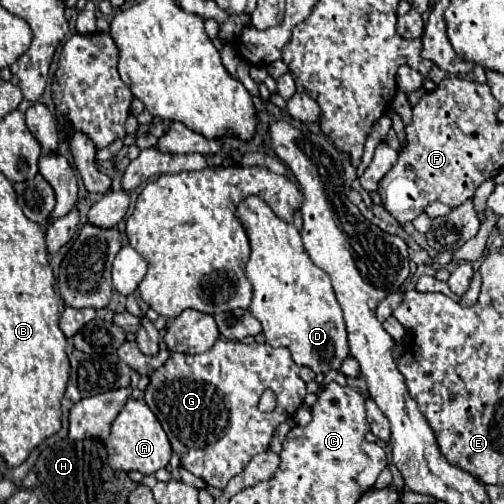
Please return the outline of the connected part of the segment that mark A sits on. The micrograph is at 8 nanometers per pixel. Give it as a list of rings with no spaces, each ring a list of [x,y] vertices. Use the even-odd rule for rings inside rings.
[[[129,399],[127,405],[121,409],[117,415],[111,435],[105,441],[107,455],[109,455],[109,465],[115,471],[139,471],[143,475],[155,475],[155,471],[167,467],[169,457],[171,457],[171,443],[159,423],[159,419],[153,415],[153,411],[135,399]]]

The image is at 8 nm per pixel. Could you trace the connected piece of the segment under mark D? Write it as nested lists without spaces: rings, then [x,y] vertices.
[[[257,195],[243,199],[235,215],[251,243],[251,257],[245,265],[245,275],[253,287],[249,311],[261,321],[267,343],[287,347],[297,365],[311,367],[317,375],[339,369],[343,359],[349,357],[343,313],[329,275],[309,259],[299,229],[279,219]]]

